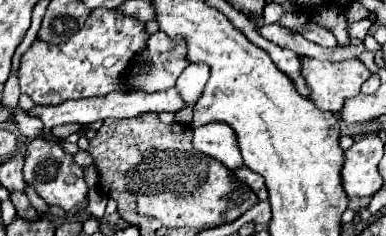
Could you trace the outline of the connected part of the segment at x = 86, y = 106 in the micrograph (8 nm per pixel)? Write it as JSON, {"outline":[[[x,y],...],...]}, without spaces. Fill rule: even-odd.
{"outline":[[[169,88],[165,92],[155,92],[155,94],[143,94],[143,92],[109,92],[107,96],[93,96],[93,98],[85,98],[85,100],[69,100],[69,102],[61,102],[57,106],[33,106],[31,110],[27,110],[27,116],[35,116],[39,120],[43,120],[45,124],[45,132],[51,134],[51,130],[59,124],[67,124],[67,122],[97,122],[97,120],[107,120],[107,118],[133,118],[139,116],[143,112],[177,112],[181,110],[185,104],[181,104],[181,96],[177,94],[175,88]]]}

